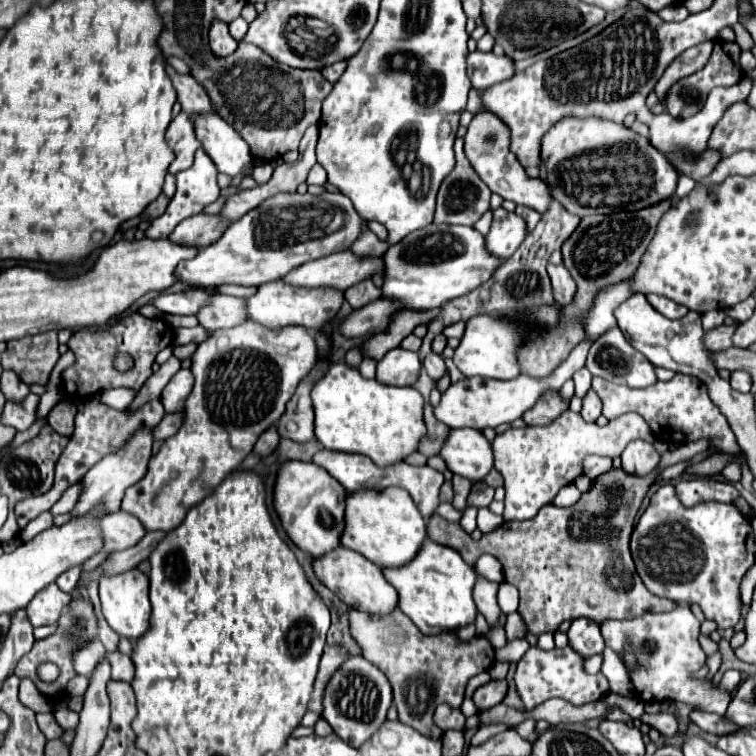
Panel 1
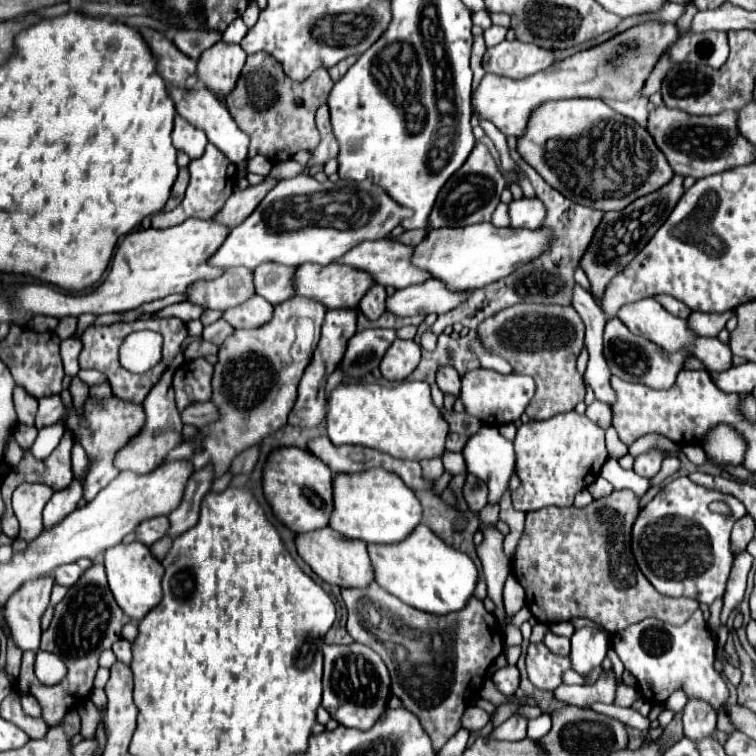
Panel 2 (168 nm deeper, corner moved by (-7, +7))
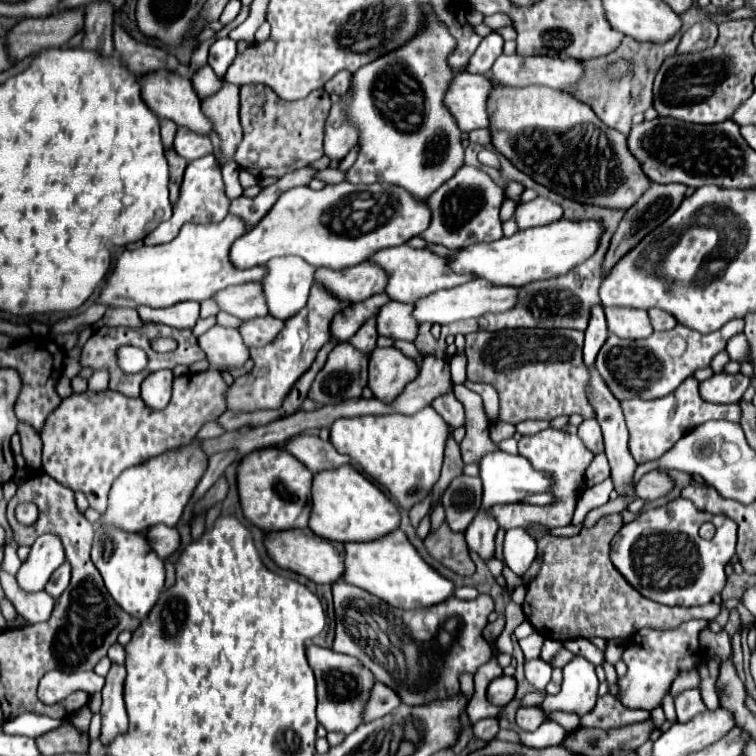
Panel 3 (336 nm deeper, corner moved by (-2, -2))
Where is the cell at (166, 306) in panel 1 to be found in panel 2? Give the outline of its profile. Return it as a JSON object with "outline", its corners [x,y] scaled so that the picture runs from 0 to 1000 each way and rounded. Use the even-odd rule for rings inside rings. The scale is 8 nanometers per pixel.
{"outline":[[[304,354],[280,373],[259,373],[246,386],[251,399],[280,410],[302,410],[325,399],[333,389],[339,389],[333,357],[323,354]]]}

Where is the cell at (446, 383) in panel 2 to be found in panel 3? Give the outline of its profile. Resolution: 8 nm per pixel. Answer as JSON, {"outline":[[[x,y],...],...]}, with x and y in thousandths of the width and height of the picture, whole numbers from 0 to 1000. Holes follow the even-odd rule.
{"outline":[[[599,520],[591,522],[581,522],[578,528],[573,528],[573,541],[589,554],[589,560],[594,565],[610,565],[615,560],[615,549],[612,549],[612,536],[607,533],[607,528]]]}

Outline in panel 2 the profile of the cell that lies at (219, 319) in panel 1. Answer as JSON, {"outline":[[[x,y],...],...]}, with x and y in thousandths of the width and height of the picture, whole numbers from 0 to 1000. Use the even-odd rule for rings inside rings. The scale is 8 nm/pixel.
{"outline":[[[333,392],[328,399],[304,407],[296,413],[296,423],[302,423],[310,434],[339,434],[347,431],[349,426],[357,426],[360,421],[360,410],[362,405],[344,394],[344,392]]]}

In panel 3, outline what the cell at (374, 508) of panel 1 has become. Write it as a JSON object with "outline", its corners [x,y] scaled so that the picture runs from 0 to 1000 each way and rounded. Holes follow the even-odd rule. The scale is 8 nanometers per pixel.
{"outline":[[[446,618],[443,623],[425,623],[417,628],[414,639],[414,665],[417,676],[411,681],[411,702],[427,713],[446,718],[478,718],[496,716],[517,702],[522,702],[530,692],[530,679],[525,668],[480,626],[470,618]]]}

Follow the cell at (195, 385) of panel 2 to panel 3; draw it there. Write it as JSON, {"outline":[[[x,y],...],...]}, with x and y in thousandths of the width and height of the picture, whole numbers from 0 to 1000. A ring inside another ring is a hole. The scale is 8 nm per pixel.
{"outline":[[[287,488],[231,499],[229,525],[221,541],[197,544],[189,528],[168,528],[152,517],[112,517],[94,522],[67,544],[52,575],[57,581],[57,623],[97,649],[110,649],[118,671],[136,679],[149,636],[171,618],[187,615],[224,594],[250,589],[261,570],[298,544],[295,517],[300,507]]]}

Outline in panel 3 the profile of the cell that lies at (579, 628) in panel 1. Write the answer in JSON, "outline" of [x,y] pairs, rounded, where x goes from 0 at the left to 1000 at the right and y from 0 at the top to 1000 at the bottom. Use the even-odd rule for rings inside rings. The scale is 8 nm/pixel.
{"outline":[[[761,866],[747,882],[745,882],[745,909],[734,922],[721,922],[721,927],[713,933],[718,940],[761,940],[763,946],[774,946],[787,935],[790,927],[790,893],[787,880],[779,877],[774,869]]]}

